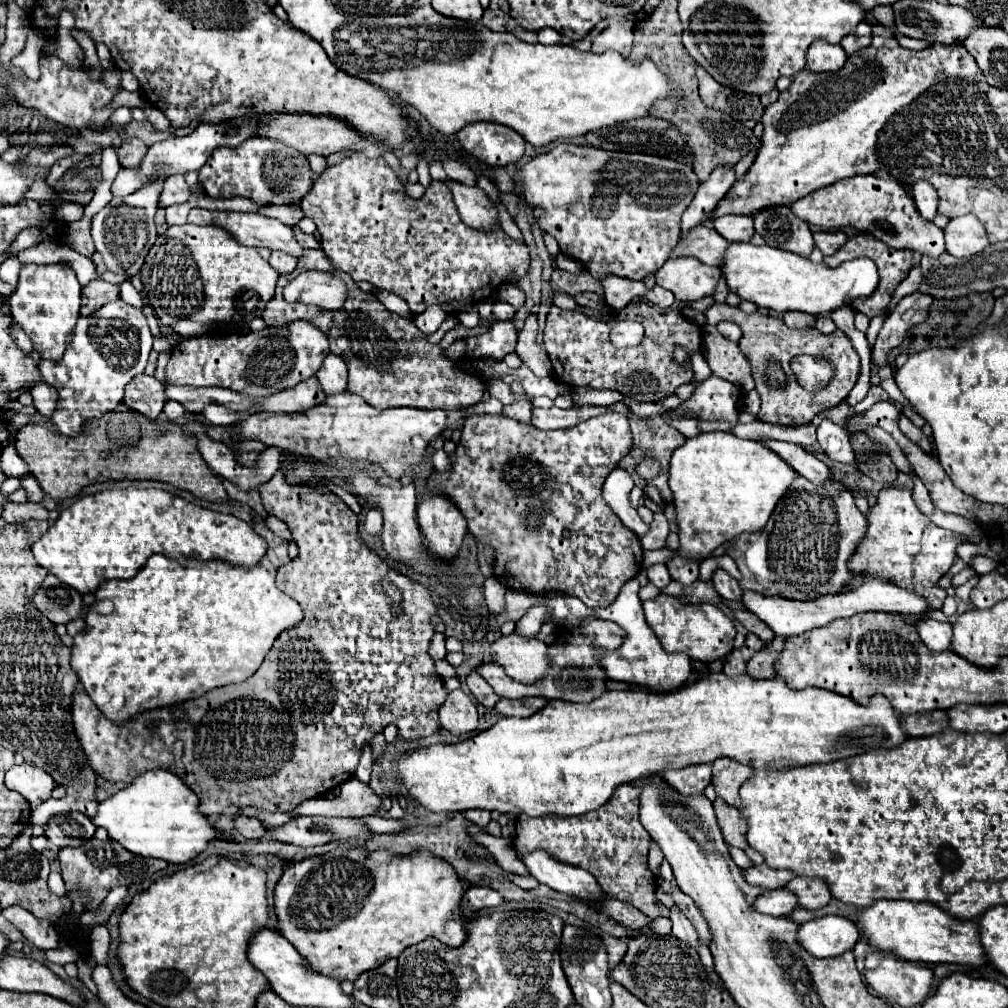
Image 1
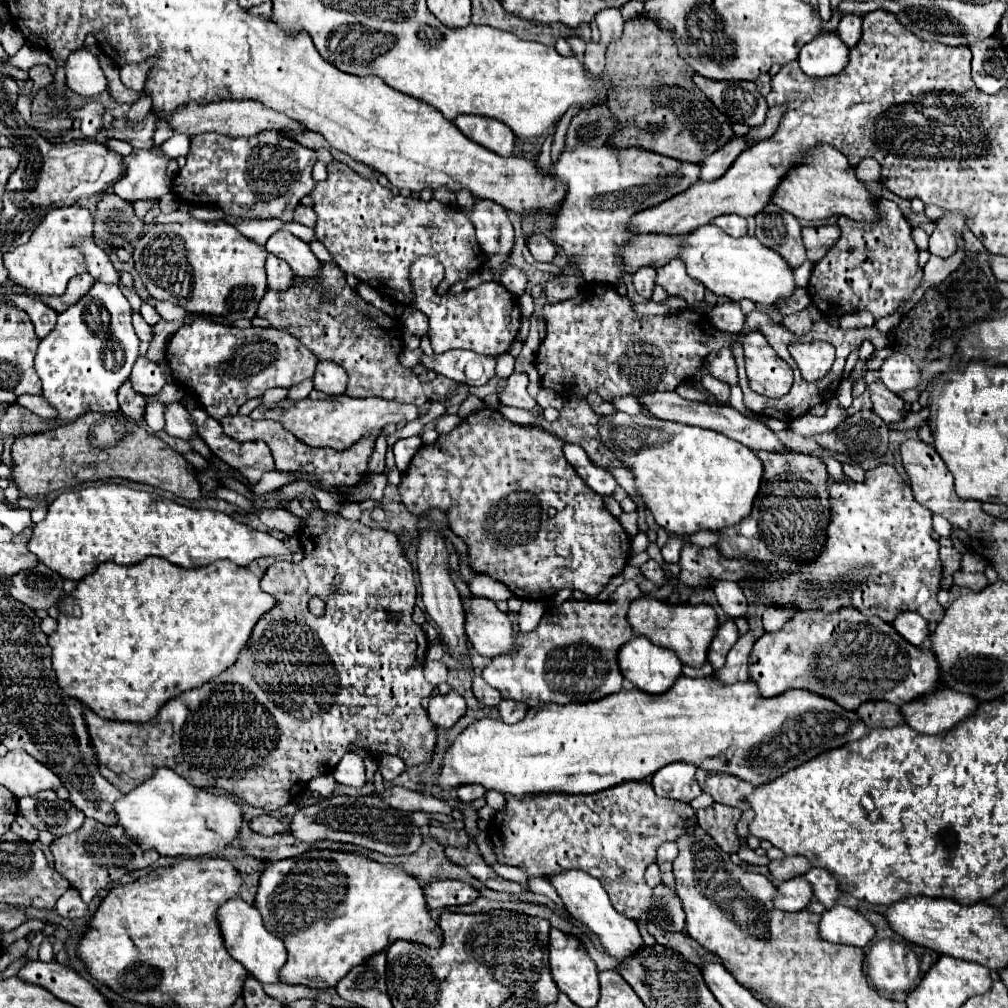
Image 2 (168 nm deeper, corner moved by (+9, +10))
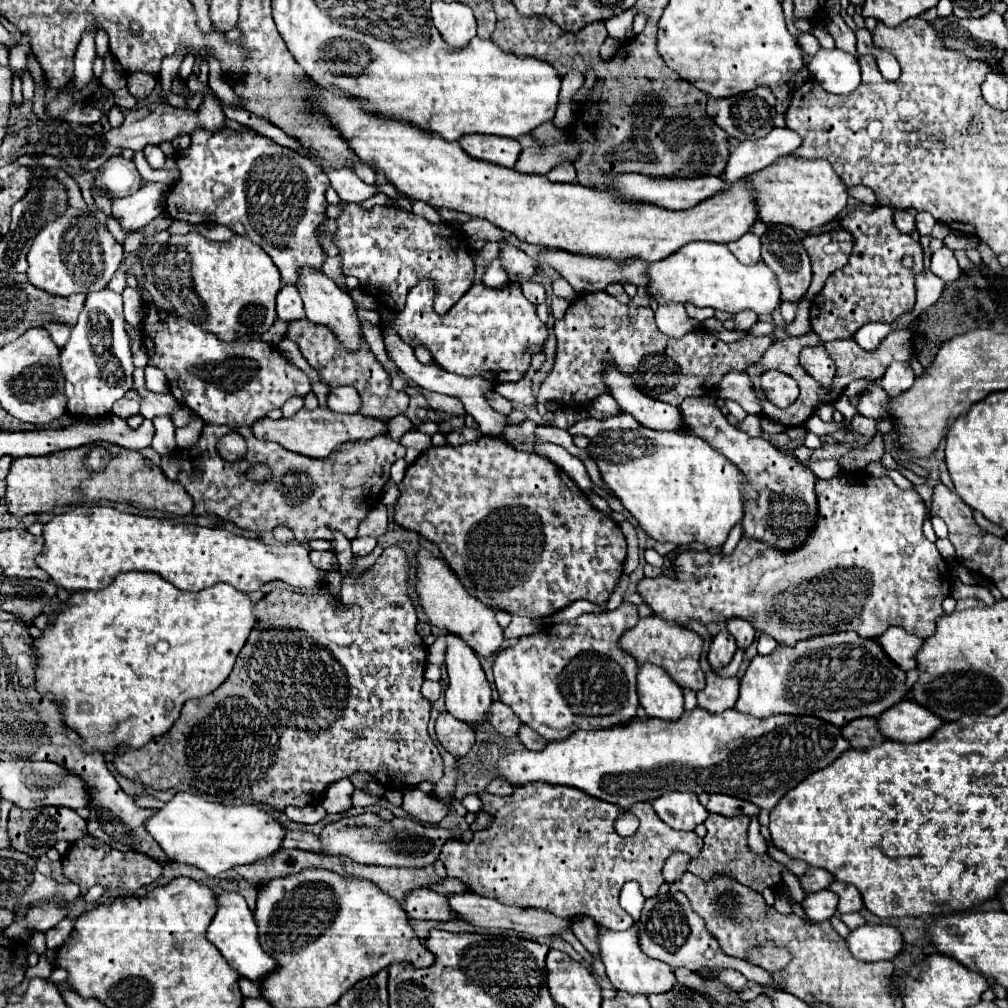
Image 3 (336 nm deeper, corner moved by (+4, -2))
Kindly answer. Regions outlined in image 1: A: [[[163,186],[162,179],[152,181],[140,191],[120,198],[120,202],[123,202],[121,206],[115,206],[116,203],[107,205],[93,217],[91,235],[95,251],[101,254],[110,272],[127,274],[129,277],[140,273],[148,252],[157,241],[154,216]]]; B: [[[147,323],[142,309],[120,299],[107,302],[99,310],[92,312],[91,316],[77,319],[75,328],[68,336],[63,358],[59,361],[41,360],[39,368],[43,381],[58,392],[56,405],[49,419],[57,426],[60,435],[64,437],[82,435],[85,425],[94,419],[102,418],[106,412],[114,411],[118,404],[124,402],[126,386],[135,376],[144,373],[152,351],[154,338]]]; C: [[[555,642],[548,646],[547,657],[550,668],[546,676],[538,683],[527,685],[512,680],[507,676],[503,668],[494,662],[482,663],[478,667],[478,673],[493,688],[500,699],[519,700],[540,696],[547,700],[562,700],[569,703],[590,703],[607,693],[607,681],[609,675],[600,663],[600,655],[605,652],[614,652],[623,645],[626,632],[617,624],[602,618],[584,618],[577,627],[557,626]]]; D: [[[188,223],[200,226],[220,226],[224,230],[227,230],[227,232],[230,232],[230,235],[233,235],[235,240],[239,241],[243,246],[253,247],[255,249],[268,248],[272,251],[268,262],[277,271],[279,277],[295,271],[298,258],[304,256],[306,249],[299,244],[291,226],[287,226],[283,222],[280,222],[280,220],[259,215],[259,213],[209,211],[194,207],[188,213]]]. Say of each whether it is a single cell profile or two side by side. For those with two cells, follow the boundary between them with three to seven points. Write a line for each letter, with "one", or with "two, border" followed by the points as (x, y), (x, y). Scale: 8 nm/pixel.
A: one
B: one
C: one
D: two, border (272, 251), (284, 251), (297, 259)

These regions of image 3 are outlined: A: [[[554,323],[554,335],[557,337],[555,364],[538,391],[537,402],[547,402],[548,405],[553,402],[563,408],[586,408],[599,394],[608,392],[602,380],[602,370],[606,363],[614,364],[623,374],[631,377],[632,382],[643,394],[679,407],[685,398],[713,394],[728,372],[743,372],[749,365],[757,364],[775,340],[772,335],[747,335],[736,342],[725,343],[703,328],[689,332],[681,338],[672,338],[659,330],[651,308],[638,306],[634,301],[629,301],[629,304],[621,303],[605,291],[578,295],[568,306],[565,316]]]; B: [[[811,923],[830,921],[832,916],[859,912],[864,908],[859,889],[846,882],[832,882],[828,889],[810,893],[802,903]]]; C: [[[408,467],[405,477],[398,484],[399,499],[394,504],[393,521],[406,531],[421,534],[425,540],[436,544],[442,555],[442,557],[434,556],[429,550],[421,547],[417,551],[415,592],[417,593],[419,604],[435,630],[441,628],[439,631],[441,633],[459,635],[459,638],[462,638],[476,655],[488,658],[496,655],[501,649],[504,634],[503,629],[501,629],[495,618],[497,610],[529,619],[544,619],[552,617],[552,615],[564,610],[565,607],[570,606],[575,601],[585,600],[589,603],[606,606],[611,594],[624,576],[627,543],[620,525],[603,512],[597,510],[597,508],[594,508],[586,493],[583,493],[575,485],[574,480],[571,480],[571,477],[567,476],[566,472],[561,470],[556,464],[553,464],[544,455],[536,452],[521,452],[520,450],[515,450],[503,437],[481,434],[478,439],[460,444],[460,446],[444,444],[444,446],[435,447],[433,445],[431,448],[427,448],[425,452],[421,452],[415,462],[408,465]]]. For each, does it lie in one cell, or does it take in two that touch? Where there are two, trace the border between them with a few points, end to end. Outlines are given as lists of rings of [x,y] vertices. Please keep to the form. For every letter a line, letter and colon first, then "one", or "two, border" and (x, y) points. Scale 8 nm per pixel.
A: one
B: two, border (828, 889), (838, 898), (836, 907), (838, 914)
C: two, border (442, 557), (448, 568), (469, 593), (477, 597), (488, 607), (496, 610)

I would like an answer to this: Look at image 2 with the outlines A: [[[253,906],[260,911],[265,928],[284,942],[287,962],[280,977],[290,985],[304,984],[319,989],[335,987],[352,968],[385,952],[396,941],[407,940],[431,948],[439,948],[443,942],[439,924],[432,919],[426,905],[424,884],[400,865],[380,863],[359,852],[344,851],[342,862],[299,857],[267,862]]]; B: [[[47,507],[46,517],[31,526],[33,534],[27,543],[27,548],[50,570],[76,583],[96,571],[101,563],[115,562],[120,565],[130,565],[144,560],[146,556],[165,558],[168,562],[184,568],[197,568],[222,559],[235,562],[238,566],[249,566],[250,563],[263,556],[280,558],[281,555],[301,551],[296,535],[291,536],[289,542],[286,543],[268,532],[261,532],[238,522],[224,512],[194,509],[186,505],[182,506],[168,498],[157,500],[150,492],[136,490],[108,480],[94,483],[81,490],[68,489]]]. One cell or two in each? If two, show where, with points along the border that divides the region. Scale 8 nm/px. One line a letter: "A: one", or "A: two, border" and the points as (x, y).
A: one
B: one

